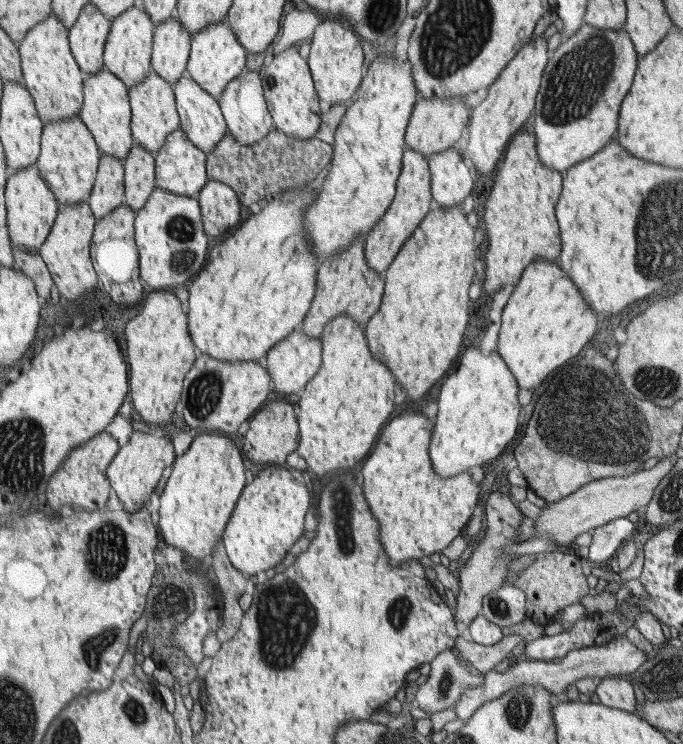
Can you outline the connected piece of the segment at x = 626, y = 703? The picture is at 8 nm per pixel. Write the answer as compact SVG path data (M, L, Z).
M608 676L601 678L595 693L602 705L622 709L629 713L636 712L637 700L632 684L627 677Z

